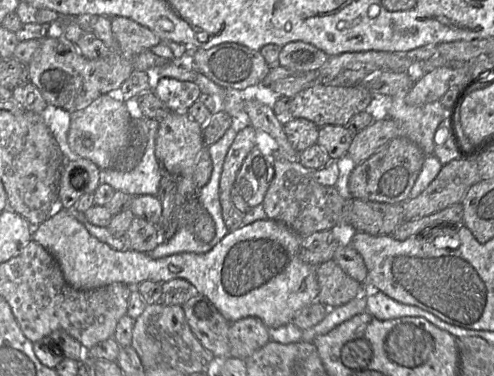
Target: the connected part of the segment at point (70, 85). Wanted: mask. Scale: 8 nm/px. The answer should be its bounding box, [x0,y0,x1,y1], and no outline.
[28,17,162,112]

